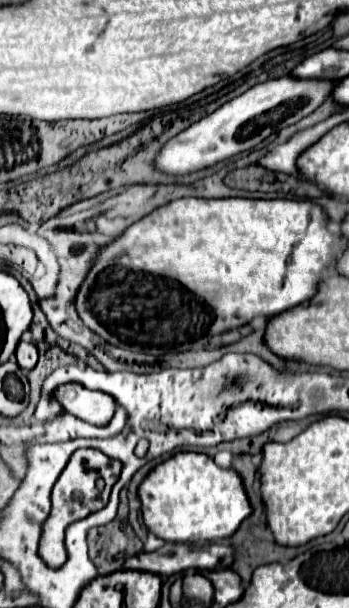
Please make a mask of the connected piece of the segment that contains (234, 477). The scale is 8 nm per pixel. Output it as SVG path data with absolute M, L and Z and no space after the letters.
M178 452L156 466L140 484L144 526L166 542L208 544L221 541L240 528L252 514L244 492L242 476L236 470L220 468L210 456L196 452Z

